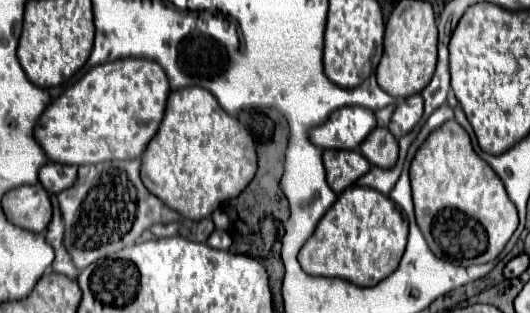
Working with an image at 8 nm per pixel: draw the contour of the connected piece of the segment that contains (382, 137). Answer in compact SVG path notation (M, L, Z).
M374 128L370 132L370 138L362 142L360 152L370 164L378 168L392 168L398 158L398 140L394 134L390 134L388 128Z

